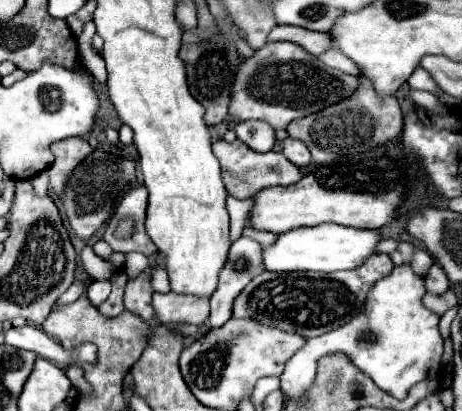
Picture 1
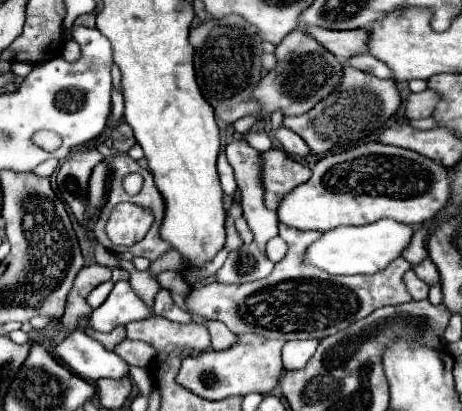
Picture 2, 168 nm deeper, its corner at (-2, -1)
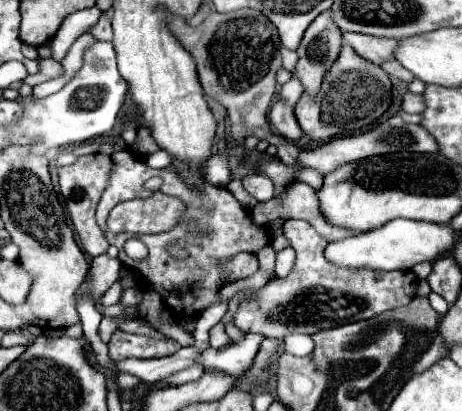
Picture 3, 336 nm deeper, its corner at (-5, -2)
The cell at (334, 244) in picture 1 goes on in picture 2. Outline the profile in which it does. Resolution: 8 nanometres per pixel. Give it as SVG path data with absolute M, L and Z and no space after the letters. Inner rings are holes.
M381 219L377 223L369 223L361 227L337 227L323 233L323 237L317 239L307 249L305 261L331 275L357 275L357 273L371 275L385 269L385 265L401 257L401 253L411 243L411 235L413 235L411 225L393 219Z

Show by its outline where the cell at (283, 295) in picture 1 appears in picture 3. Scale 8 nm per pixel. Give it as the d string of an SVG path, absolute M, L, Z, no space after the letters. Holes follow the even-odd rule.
M286 220L284 236L296 250L294 270L286 278L266 282L262 288L246 288L252 296L240 300L234 312L234 326L244 334L256 332L278 340L290 334L312 336L320 330L368 320L380 312L404 306L414 298L418 278L410 270L338 270L338 266L328 264L324 258L328 240L304 220Z

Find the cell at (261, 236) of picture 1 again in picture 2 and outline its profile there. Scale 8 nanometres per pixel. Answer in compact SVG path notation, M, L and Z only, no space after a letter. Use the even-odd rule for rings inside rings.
M273 237L269 243L267 243L267 257L277 263L281 261L283 257L287 255L287 243L281 239L281 237Z

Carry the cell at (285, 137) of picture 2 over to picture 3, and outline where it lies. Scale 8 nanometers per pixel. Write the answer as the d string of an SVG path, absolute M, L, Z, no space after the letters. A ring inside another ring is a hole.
M280 100L270 110L270 122L276 126L280 136L284 136L288 142L298 142L302 138L302 130L292 114L292 108L284 106Z

